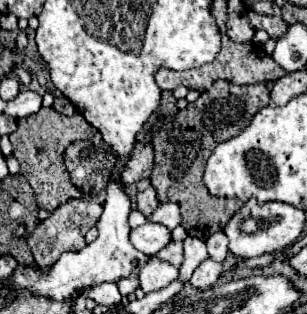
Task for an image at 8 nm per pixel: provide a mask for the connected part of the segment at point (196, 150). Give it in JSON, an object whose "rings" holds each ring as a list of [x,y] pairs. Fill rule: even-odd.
{"rings":[[[218,80],[212,84],[208,92],[180,110],[172,122],[168,122],[158,136],[154,138],[154,154],[156,166],[150,176],[150,184],[156,188],[160,202],[176,202],[182,210],[182,226],[190,236],[200,240],[208,240],[218,230],[224,230],[224,224],[232,218],[232,214],[240,208],[240,200],[232,198],[230,204],[224,198],[214,198],[202,182],[204,166],[216,144],[226,142],[238,136],[252,120],[252,116],[270,102],[270,92],[266,84],[250,84],[236,86],[226,80]]]}

